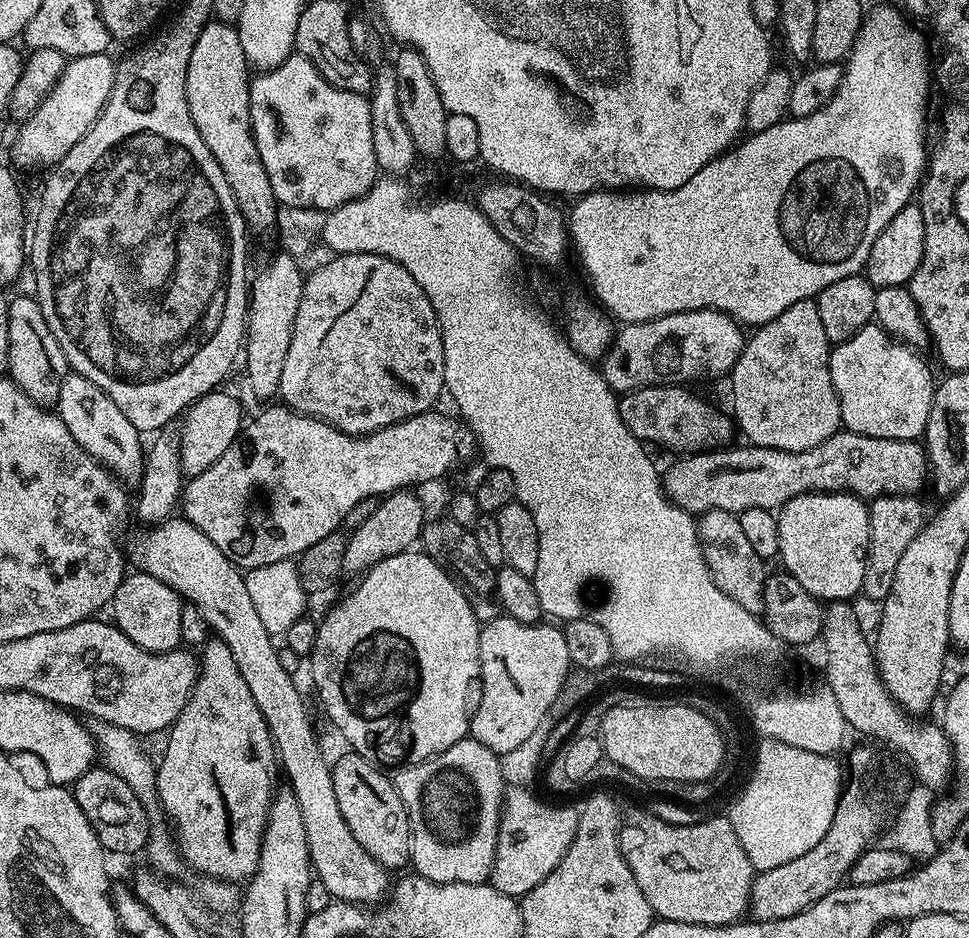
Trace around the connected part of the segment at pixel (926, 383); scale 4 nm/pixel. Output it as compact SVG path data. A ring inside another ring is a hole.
M873 322L858 330L850 339L843 340L831 349L828 358L830 378L840 403L840 419L843 427L870 438L919 441L924 434L926 418L930 418L930 402L934 391L934 379L928 364L919 356L915 347L891 336L885 328Z

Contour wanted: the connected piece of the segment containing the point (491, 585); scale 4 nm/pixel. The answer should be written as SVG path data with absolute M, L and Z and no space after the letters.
M451 518L429 519L420 531L418 544L424 555L429 556L448 575L458 590L462 590L462 598L470 602L470 610L474 610L477 620L487 622L501 615L500 601L496 599L496 568L486 562L471 528L460 526Z

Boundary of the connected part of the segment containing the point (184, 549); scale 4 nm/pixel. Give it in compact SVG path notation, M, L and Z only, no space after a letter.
M169 518L149 532L152 533L144 540L139 565L148 575L158 578L158 582L166 582L181 600L202 610L202 618L206 618L209 629L230 646L230 654L234 654L234 662L238 662L242 679L250 686L250 694L254 694L254 702L258 702L258 710L262 710L266 718L272 742L276 745L279 767L283 775L284 772L288 775L287 787L292 789L294 798L298 798L298 810L302 810L302 826L306 830L312 859L310 868L315 879L330 890L333 901L361 906L378 903L384 891L386 896L390 888L389 869L354 838L338 806L330 760L320 749L308 708L292 681L293 673L282 670L277 645L272 645L274 637L258 619L258 610L254 610L254 602L246 591L245 573L189 520Z

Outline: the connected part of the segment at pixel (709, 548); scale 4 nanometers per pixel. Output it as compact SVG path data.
M709 508L699 517L698 527L700 543L704 545L704 557L716 585L746 610L757 614L763 613L766 564L758 558L758 554L754 554L749 540L742 535L739 519L733 513L724 512L720 508Z

